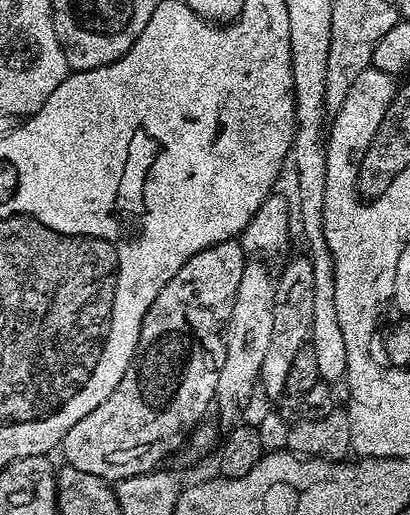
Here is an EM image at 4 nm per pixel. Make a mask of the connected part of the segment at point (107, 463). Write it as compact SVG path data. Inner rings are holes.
M233 240L222 244L214 244L194 256L190 256L190 260L186 260L186 264L182 264L182 268L178 268L178 272L174 272L174 280L170 280L170 284L166 284L166 288L162 288L162 292L158 292L158 300L154 300L154 304L150 304L150 308L142 320L142 332L138 336L136 355L132 358L130 368L126 368L126 376L122 376L118 388L114 388L114 392L110 392L110 396L106 400L102 400L102 404L98 404L98 408L94 408L94 412L86 412L86 416L82 416L82 420L78 420L78 424L74 424L74 428L70 428L70 432L66 432L62 443L62 451L64 450L63 461L67 465L73 466L78 472L90 472L90 476L98 476L109 484L115 484L130 476L151 474L163 463L160 462L163 458L170 457L176 449L177 453L187 443L192 431L201 422L205 421L207 414L204 413L207 412L208 406L210 410L216 396L218 376L222 364L226 360L224 340L228 321L234 312L234 296L238 296L238 283L242 280L245 261L246 255L243 245L239 241Z

